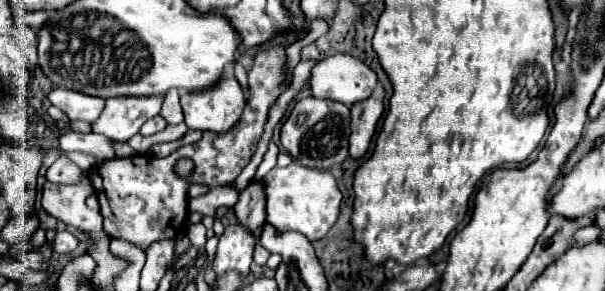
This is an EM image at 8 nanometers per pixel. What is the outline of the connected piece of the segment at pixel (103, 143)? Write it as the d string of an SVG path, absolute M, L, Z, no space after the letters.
M68 131L58 137L60 149L62 151L80 151L86 155L92 155L96 163L106 163L116 159L114 155L114 141L108 137L102 137L98 133L78 133L78 131Z

